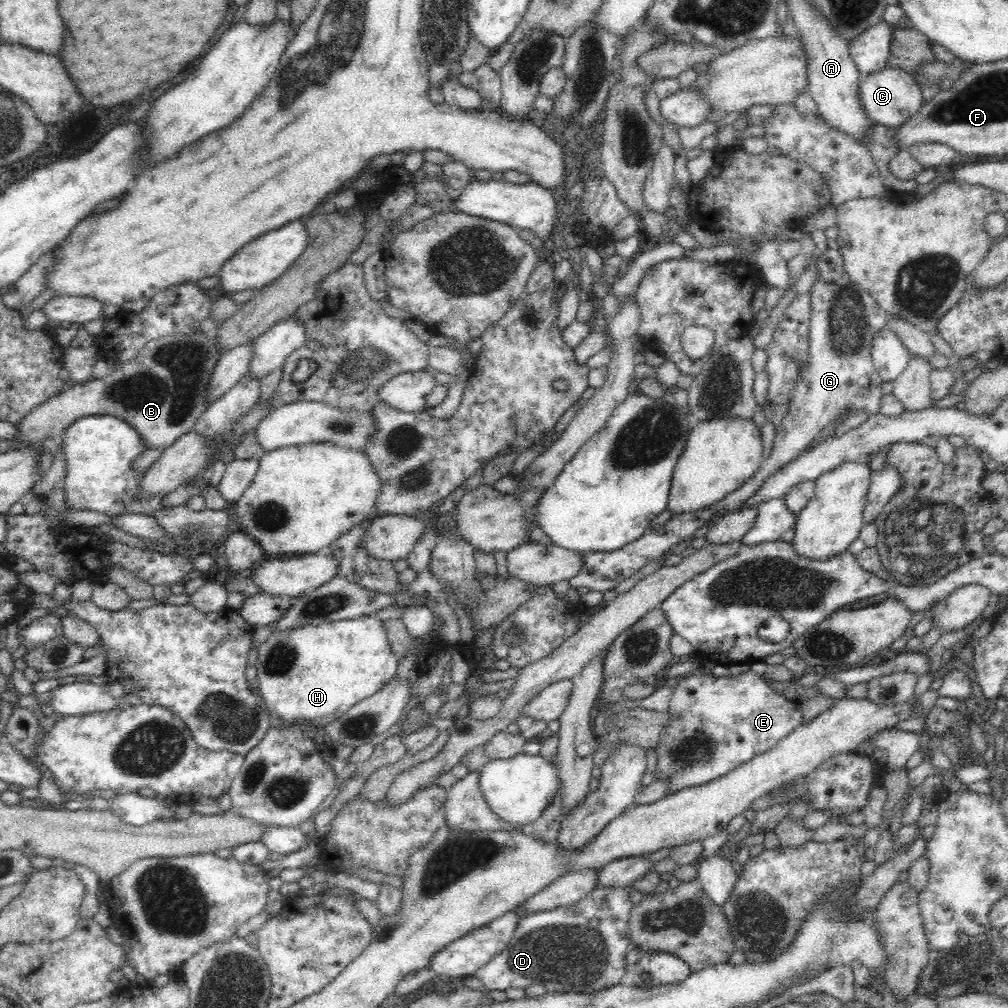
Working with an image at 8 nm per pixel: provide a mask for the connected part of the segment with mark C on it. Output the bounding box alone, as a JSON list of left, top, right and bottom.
[858,66,923,128]

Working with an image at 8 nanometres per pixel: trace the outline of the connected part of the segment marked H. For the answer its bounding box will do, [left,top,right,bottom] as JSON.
[255,615,397,729]

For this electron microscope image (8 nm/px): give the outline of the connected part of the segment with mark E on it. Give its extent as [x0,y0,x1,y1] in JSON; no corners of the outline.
[654,669,803,793]

